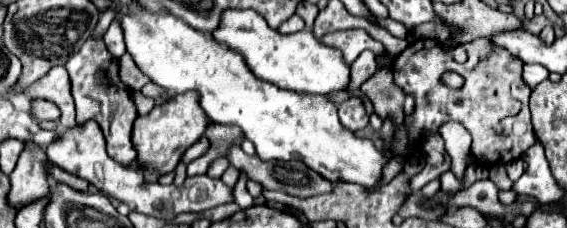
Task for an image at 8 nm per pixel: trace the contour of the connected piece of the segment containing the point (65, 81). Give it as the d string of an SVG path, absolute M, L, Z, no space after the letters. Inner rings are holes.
M57 65L55 69L51 69L47 73L47 77L39 79L35 85L31 85L25 95L29 99L33 97L43 97L43 99L49 99L53 103L57 103L57 107L61 109L61 127L63 129L71 129L75 127L75 105L71 101L71 87L69 87L69 77L67 77L67 71Z

